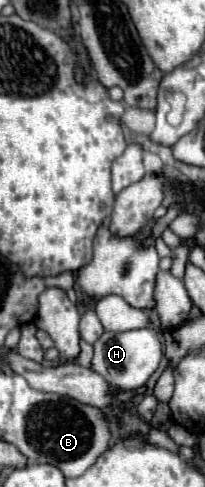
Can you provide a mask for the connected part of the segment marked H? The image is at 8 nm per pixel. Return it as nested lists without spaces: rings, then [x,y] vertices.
[[[144,327],[136,331],[124,331],[124,333],[110,333],[106,331],[98,343],[94,343],[94,359],[92,369],[100,373],[108,383],[120,387],[120,389],[136,389],[142,387],[150,375],[156,371],[158,363],[162,359],[162,343],[158,339],[158,333]]]

